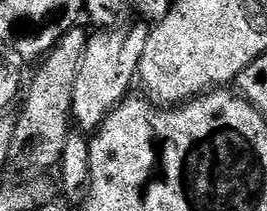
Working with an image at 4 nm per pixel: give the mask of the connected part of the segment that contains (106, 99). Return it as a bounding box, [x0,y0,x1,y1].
[70,23,150,134]

